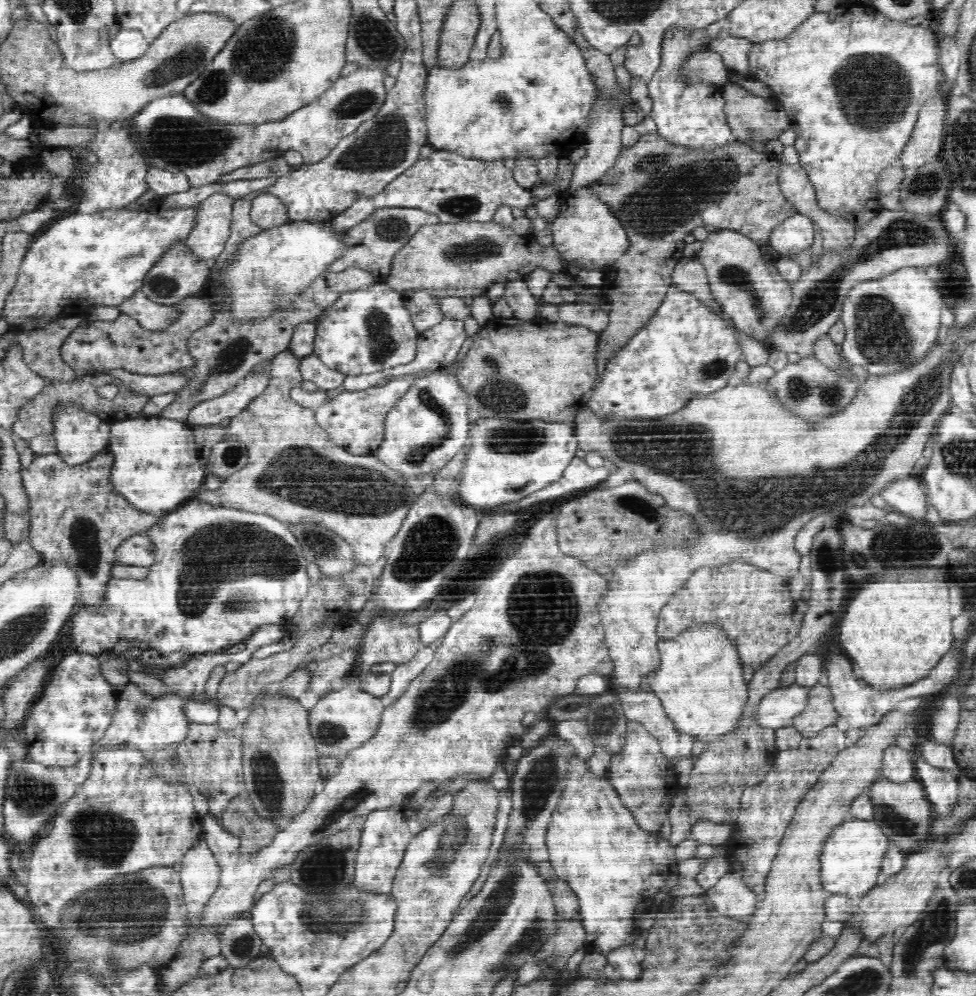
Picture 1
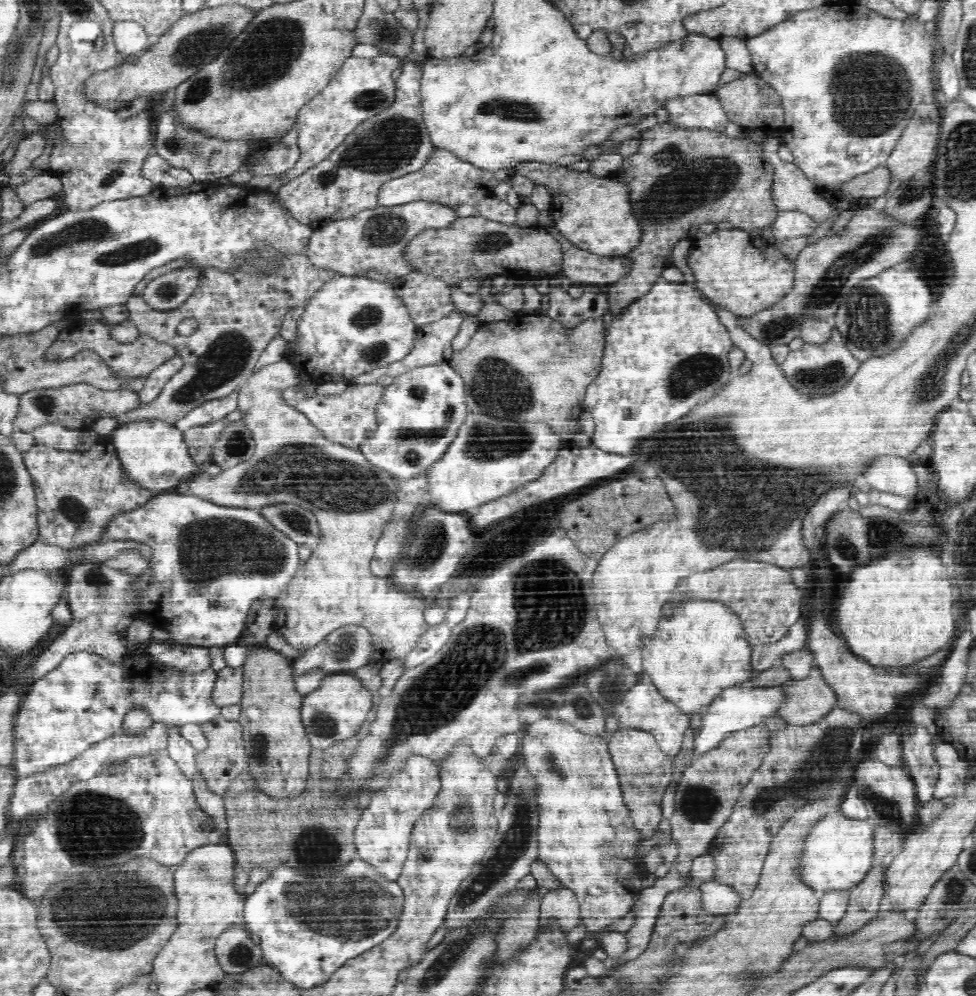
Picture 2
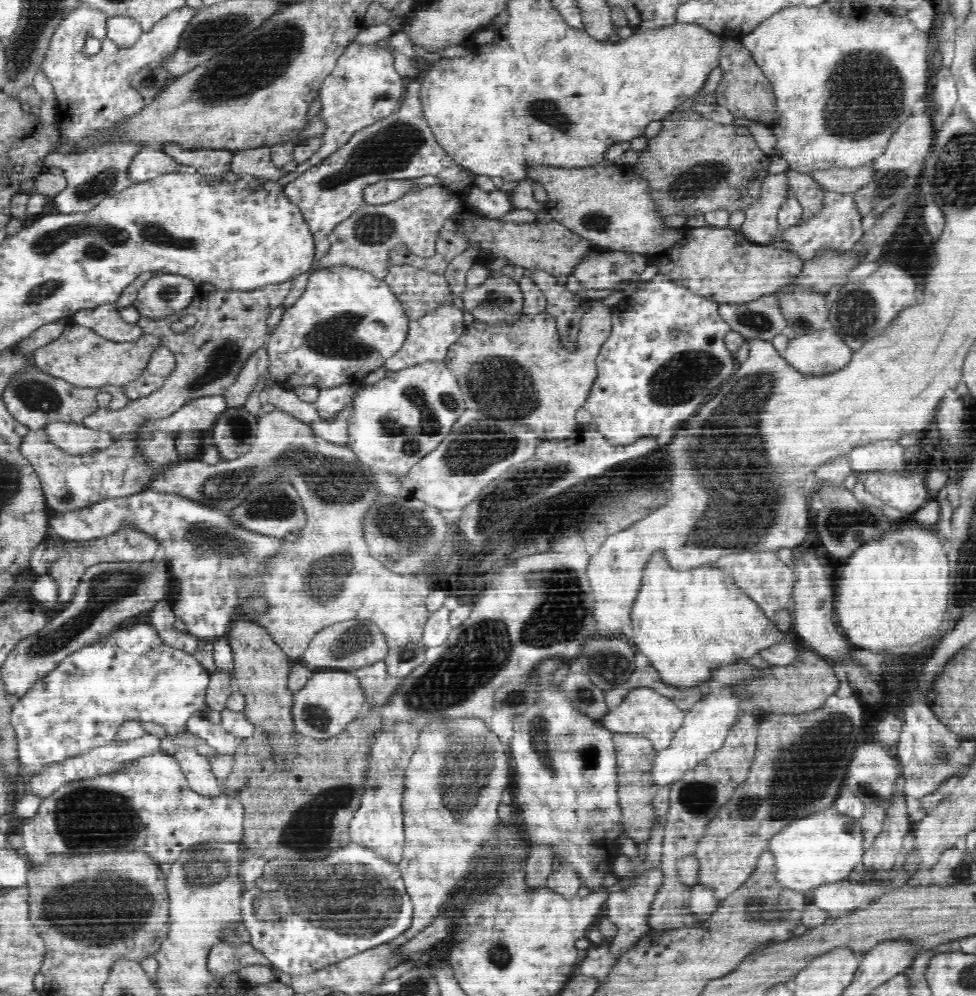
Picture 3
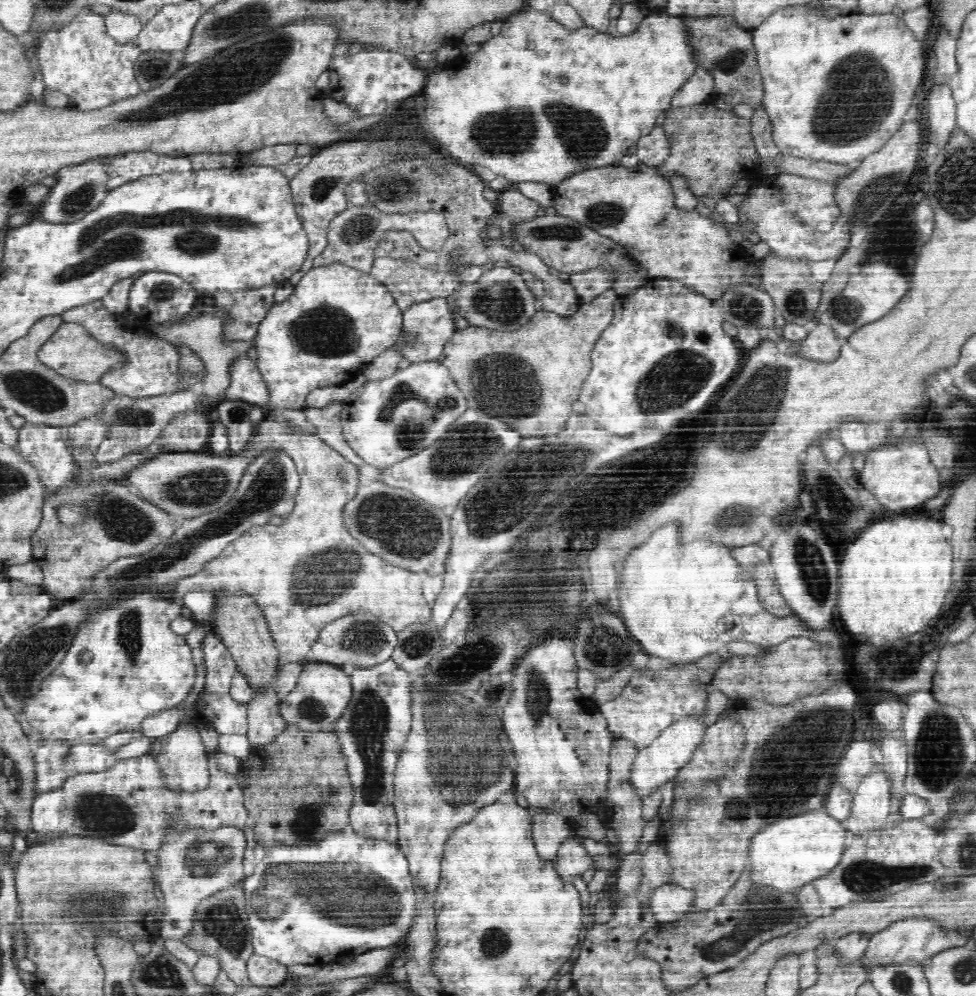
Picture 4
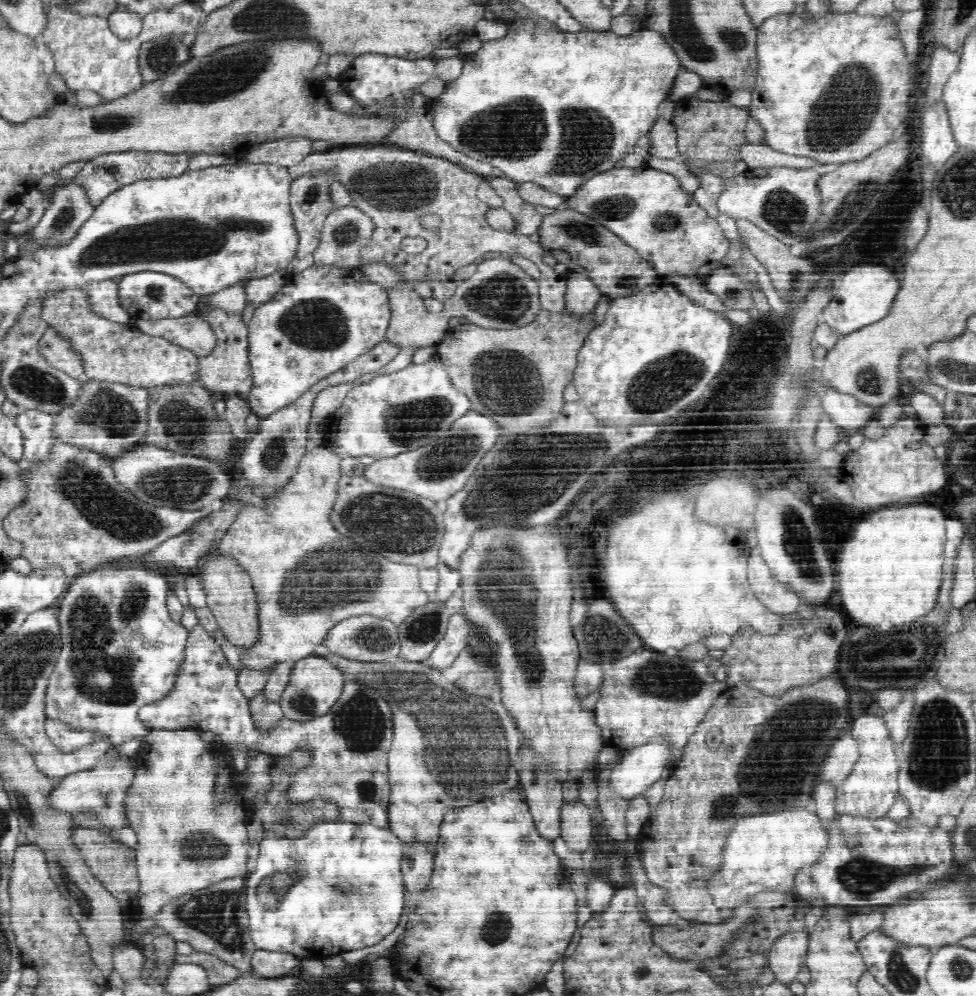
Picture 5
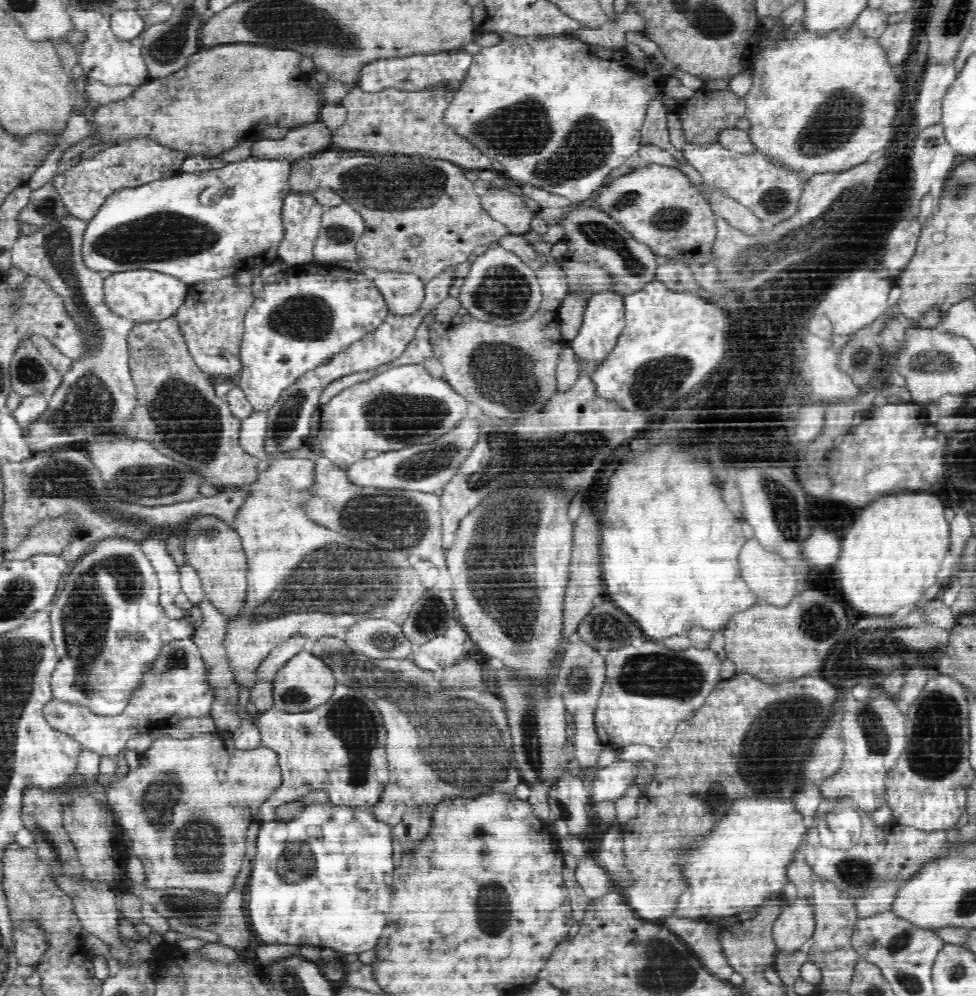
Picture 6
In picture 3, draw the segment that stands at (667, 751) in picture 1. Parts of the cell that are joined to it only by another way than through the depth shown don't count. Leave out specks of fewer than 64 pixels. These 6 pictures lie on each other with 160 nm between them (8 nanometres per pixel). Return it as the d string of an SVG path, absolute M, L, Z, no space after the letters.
M635 687L623 699L620 705L608 711L602 720L602 724L613 733L638 733L644 736L654 745L656 751L662 750L670 743L671 736L684 722L685 712L680 709L667 696L658 694L650 687Z

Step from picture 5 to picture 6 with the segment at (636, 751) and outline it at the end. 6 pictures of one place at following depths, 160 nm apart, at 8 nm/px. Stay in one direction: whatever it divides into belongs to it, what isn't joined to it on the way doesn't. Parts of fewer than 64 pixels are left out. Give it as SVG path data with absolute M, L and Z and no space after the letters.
M618 761L597 772L591 789L591 802L613 801L622 798L627 788L636 780L635 761Z

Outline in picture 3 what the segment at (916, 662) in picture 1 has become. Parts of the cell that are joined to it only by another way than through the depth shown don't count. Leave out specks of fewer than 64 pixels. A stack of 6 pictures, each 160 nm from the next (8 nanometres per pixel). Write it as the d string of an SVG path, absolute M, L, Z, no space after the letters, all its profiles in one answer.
M900 528L886 534L882 540L868 542L858 548L846 568L844 578L835 593L836 623L850 646L858 649L890 650L896 646L914 646L924 642L926 636L932 636L940 628L942 618L948 606L948 580L950 566L942 554L940 540L934 532L926 528Z

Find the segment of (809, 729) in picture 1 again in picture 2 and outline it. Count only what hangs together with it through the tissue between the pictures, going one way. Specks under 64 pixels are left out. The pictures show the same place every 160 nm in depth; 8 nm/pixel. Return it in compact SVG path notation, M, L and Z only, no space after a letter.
M817 666L810 668L806 678L791 679L780 688L785 699L775 712L787 723L806 726L818 722L832 707L838 706L833 687L825 681Z

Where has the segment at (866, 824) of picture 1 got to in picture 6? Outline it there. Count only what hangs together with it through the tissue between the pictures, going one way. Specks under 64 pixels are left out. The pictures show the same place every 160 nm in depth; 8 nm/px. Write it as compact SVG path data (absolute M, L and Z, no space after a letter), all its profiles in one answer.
M736 800L728 816L718 822L714 832L704 838L698 850L679 856L677 862L690 884L687 884L685 892L676 901L675 912L670 918L715 923L759 907L774 893L783 894L784 886L789 883L787 867L795 852L801 849L806 834L807 824L804 822L807 822L807 818L794 810L790 800Z

